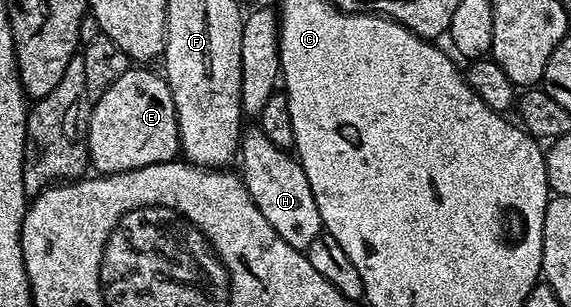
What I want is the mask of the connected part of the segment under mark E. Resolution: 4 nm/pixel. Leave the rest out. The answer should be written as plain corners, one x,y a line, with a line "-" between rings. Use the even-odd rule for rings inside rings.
133,66
110,89
95,96
88,118
88,162
93,172
117,175
146,165
173,162
180,155
174,97
163,74

